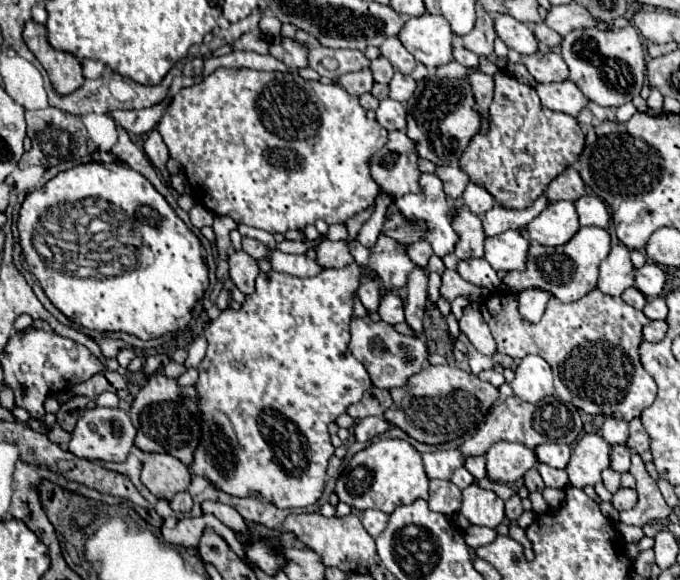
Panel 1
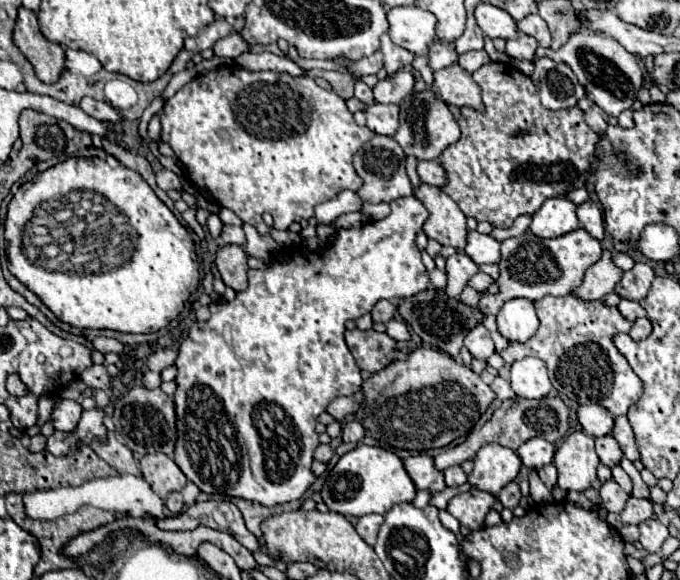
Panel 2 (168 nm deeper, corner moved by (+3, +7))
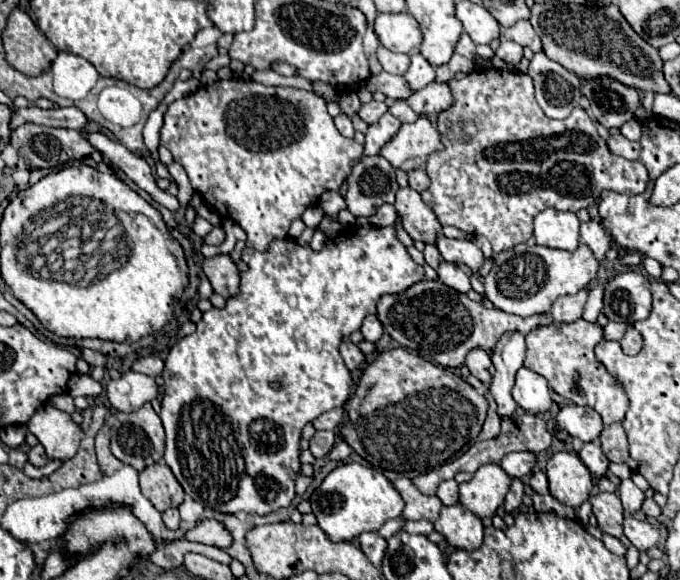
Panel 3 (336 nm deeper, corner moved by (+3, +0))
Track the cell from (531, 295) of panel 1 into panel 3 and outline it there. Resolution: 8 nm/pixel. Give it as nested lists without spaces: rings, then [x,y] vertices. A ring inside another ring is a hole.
[[[507,331],[497,341],[497,345],[491,351],[491,361],[495,365],[495,375],[491,379],[491,395],[497,401],[497,409],[501,417],[513,415],[517,409],[517,403],[511,397],[511,389],[515,383],[515,373],[519,367],[523,367],[527,353],[525,335],[519,331]]]

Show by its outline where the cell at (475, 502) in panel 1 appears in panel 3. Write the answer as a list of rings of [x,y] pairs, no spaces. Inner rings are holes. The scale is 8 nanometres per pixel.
[[[461,503],[443,507],[439,519],[435,521],[435,529],[441,531],[453,547],[471,551],[483,543],[481,519]]]

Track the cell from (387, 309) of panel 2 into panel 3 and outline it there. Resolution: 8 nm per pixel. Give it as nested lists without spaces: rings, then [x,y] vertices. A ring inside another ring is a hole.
[[[369,315],[365,321],[363,321],[363,327],[361,327],[361,333],[367,341],[379,341],[381,335],[383,335],[383,327],[379,323],[379,317],[377,315]]]

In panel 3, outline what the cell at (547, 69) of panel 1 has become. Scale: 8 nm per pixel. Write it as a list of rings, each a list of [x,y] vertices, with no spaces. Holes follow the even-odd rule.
[[[501,39],[501,45],[495,53],[497,57],[501,57],[505,63],[513,63],[513,65],[519,65],[519,61],[523,59],[523,47],[515,41],[509,41],[509,39]]]

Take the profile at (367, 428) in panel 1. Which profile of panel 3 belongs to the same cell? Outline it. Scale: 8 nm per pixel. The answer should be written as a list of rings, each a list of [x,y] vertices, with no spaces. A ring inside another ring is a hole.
[[[337,441],[337,445],[329,453],[329,459],[333,459],[333,461],[345,461],[351,453],[353,453],[353,449],[345,441]]]

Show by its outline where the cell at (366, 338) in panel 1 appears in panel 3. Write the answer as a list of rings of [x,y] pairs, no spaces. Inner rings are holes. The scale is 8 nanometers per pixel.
[[[351,341],[341,343],[339,351],[341,351],[341,355],[343,355],[343,361],[345,361],[347,369],[351,369],[351,371],[359,369],[359,367],[361,367],[361,363],[365,361],[365,353],[363,353],[355,343],[351,343]]]

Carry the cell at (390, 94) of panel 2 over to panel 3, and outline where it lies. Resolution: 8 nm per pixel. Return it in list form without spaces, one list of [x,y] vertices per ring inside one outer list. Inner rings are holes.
[[[369,101],[369,103],[365,103],[361,109],[359,109],[359,115],[361,115],[361,119],[365,121],[365,123],[377,123],[379,121],[379,117],[387,111],[389,107],[387,107],[387,103],[379,103],[379,101]]]

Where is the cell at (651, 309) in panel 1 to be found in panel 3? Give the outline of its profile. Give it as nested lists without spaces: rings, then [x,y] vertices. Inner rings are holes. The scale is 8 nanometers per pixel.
[[[609,321],[605,325],[605,339],[613,339],[613,341],[621,341],[625,331],[629,329],[631,325],[625,323],[625,321]]]

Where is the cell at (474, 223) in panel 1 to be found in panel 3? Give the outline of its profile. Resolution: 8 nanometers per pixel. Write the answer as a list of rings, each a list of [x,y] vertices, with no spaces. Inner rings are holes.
[[[399,189],[395,209],[403,219],[403,229],[415,239],[423,243],[435,245],[439,239],[439,231],[443,229],[435,211],[421,199],[421,195],[411,189]]]

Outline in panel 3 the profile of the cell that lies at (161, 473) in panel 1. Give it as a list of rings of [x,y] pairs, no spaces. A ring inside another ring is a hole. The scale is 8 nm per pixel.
[[[155,463],[151,467],[145,467],[139,473],[139,485],[143,495],[151,499],[151,503],[159,511],[165,511],[169,507],[179,507],[183,503],[185,491],[165,463]]]

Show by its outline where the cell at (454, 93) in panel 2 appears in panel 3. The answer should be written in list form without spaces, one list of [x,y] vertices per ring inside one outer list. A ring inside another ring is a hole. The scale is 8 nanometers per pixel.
[[[437,81],[429,83],[427,87],[419,89],[407,99],[407,103],[415,113],[427,115],[427,117],[437,117],[441,111],[449,109],[453,101],[455,99],[449,83],[437,83]]]

